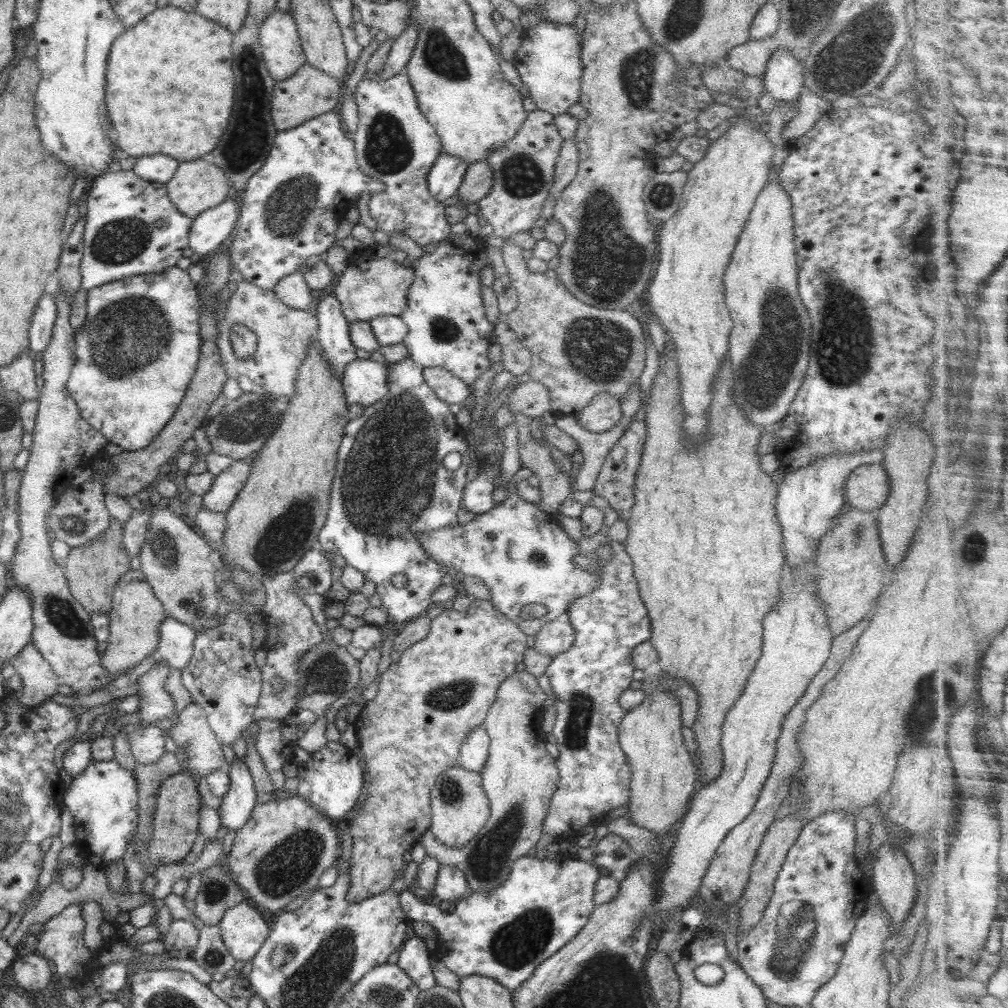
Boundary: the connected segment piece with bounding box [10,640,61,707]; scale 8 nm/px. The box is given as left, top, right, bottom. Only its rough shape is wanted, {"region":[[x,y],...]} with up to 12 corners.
{"region":[[32,640],[11,658],[19,703],[57,694],[60,678]]}

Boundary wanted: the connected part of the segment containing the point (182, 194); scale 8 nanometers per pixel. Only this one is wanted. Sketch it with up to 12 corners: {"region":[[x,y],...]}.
{"region":[[206,159],[182,161],[164,184],[195,219],[222,204],[231,182]]}

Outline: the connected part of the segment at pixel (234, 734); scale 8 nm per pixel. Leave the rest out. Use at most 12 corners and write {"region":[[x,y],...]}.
{"region":[[247,615],[196,631],[181,672],[228,746],[261,695]]}

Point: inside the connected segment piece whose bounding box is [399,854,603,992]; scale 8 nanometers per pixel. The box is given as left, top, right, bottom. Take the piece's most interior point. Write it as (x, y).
(504, 934)

